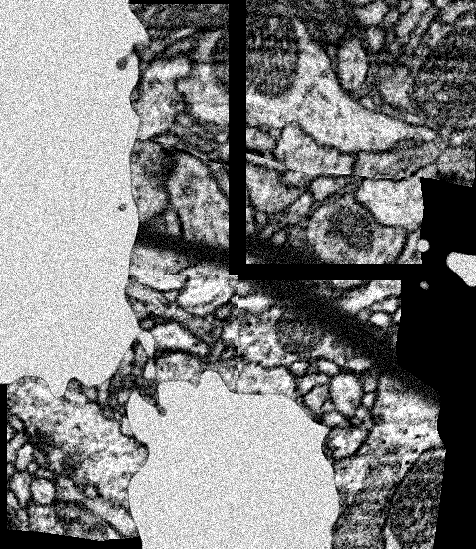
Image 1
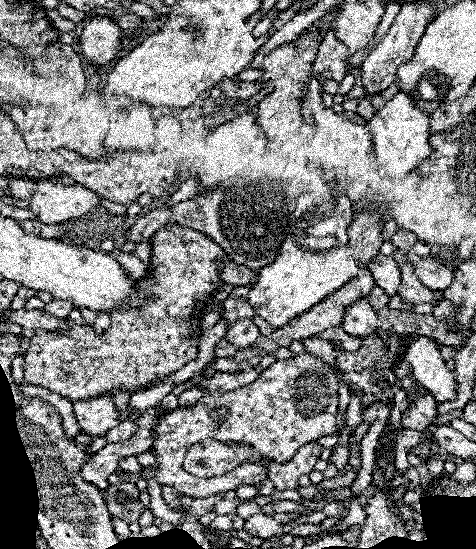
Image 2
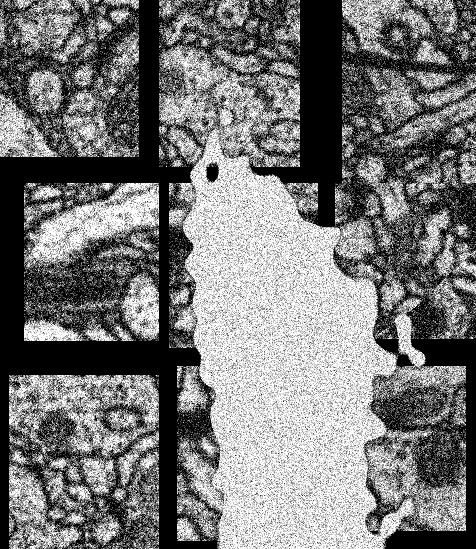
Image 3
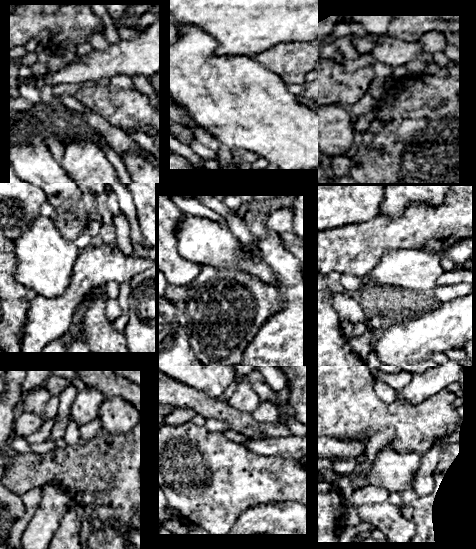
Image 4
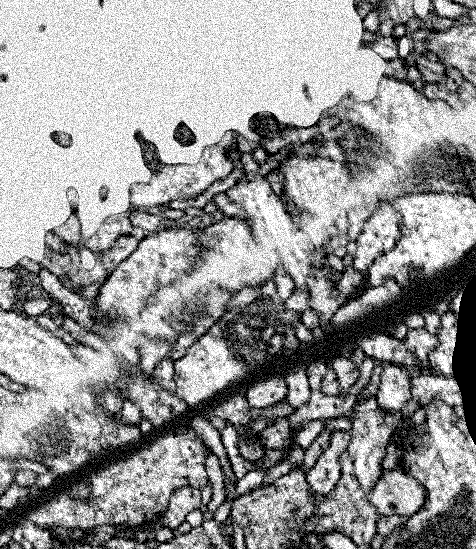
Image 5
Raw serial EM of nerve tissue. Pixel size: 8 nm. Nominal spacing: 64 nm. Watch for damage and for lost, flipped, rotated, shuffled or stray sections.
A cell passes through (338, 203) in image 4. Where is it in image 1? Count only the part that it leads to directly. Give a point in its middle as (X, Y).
(303, 162)

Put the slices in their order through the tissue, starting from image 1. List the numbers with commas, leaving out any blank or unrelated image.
1, 5, 3, 2, 4

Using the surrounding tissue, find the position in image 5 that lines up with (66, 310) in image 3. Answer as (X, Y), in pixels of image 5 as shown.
(432, 176)

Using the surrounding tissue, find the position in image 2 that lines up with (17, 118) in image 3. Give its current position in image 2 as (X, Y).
(128, 65)

